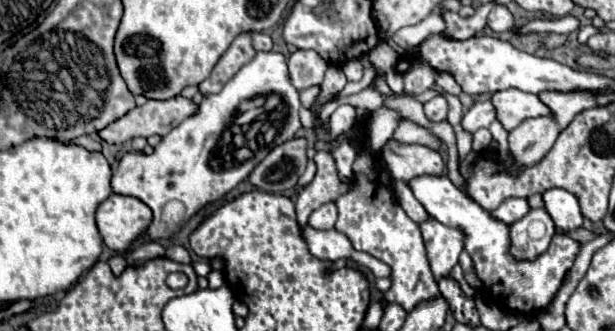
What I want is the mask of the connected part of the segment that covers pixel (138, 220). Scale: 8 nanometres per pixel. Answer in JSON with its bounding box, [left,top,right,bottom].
[97,194,153,252]

